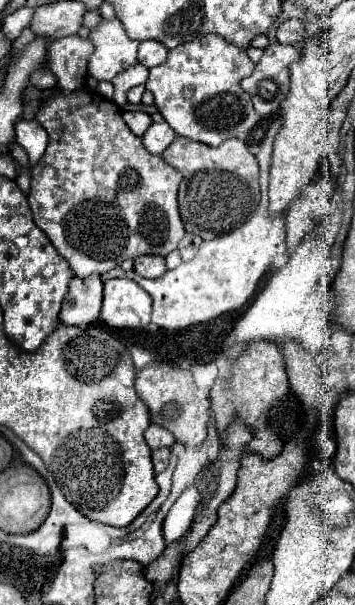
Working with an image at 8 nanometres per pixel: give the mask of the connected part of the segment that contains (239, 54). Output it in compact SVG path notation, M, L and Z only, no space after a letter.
M207 34L207 38L195 38L169 50L167 62L149 70L145 88L153 92L155 106L177 136L219 146L227 138L245 138L261 120L249 94L241 90L241 78L247 78L253 68L245 50Z

